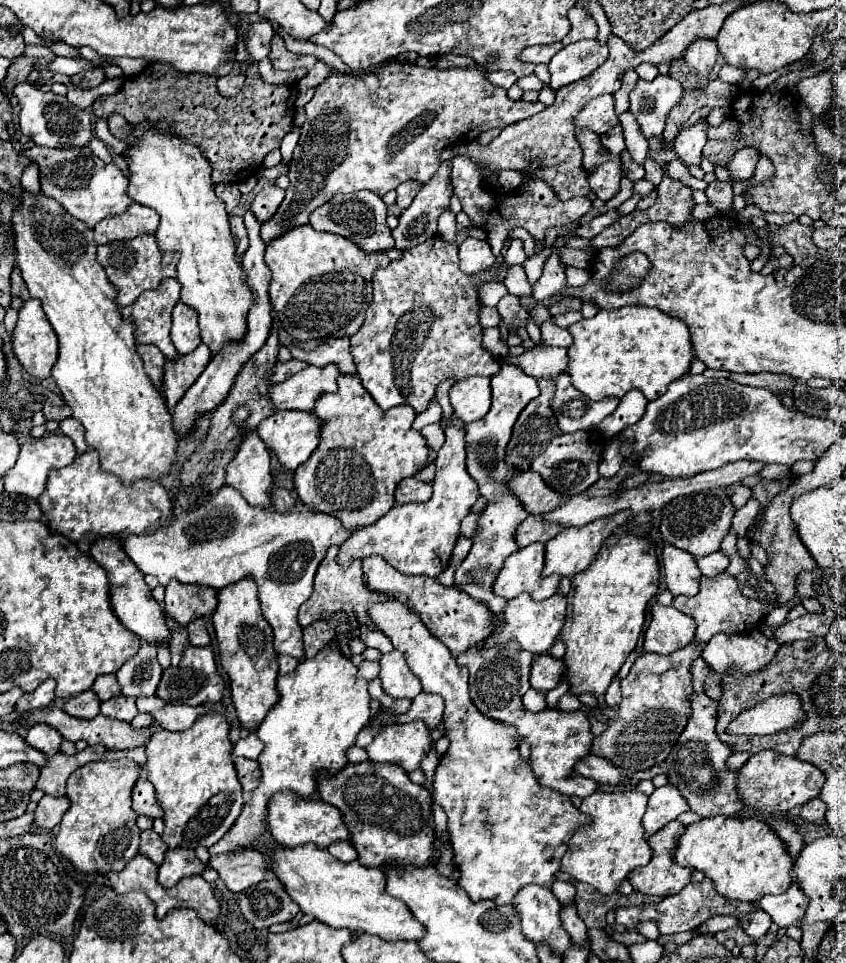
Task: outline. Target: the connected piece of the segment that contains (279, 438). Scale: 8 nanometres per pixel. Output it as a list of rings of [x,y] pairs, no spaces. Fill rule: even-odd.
[[[279,410],[279,412],[275,412],[273,416],[269,416],[269,418],[265,418],[261,422],[257,432],[259,432],[261,440],[265,442],[265,446],[275,452],[277,460],[281,462],[281,466],[285,470],[295,470],[317,448],[317,444],[319,444],[319,428],[321,428],[321,422],[319,422],[319,418],[313,412]]]

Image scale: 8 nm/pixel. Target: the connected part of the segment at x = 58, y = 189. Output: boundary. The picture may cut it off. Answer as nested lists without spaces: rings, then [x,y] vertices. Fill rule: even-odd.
[[[31,146],[23,150],[27,158],[37,162],[41,176],[41,190],[65,206],[69,214],[85,222],[89,228],[95,228],[97,222],[109,216],[123,214],[131,198],[127,196],[127,178],[115,164],[105,164],[89,148],[73,150],[47,150],[41,146]]]

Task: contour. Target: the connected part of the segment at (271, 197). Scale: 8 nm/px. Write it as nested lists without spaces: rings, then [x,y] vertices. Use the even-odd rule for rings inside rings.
[[[275,184],[263,186],[249,208],[251,208],[253,216],[263,224],[277,212],[283,198],[285,198],[285,190],[281,190],[279,186],[275,186]]]

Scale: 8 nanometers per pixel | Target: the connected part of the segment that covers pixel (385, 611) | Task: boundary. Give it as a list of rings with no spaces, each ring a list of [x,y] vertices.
[[[389,598],[385,602],[375,602],[367,610],[371,622],[379,632],[383,632],[393,646],[405,656],[409,670],[421,680],[425,692],[439,694],[444,700],[444,725],[451,740],[449,750],[443,754],[435,770],[435,802],[447,814],[447,826],[451,834],[451,846],[455,852],[455,864],[459,868],[459,884],[477,902],[490,899],[497,906],[511,905],[517,892],[529,884],[551,888],[555,882],[555,872],[561,868],[561,858],[567,852],[567,840],[573,832],[585,824],[585,814],[581,814],[569,800],[569,796],[545,788],[537,782],[531,764],[523,762],[519,756],[519,742],[513,738],[513,726],[485,718],[469,698],[469,672],[457,666],[449,650],[437,642],[437,638],[423,626],[421,618],[409,610],[403,602]]]

